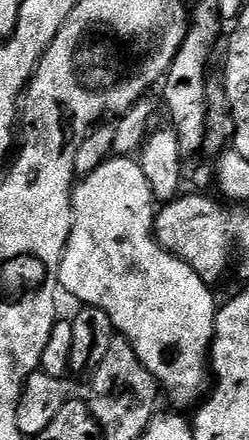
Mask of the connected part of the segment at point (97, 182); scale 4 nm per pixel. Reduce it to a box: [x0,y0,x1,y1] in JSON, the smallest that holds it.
[60,155,218,405]

